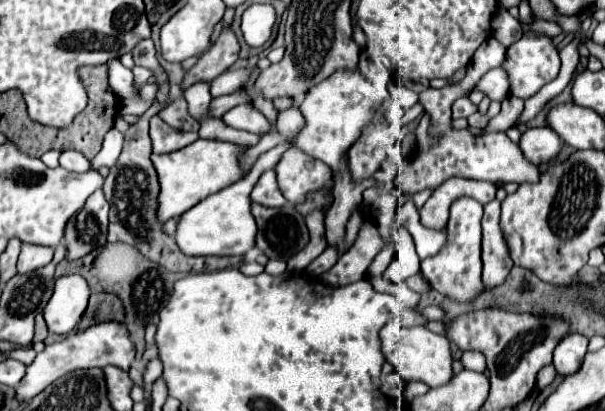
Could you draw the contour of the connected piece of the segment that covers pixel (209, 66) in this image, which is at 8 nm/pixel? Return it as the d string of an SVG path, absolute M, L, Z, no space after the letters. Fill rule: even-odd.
M229 27L219 35L217 43L209 49L209 53L205 53L199 59L199 63L189 69L189 73L183 81L183 87L193 85L195 81L211 83L215 77L219 77L223 71L227 71L237 61L237 55L239 55L239 43Z

